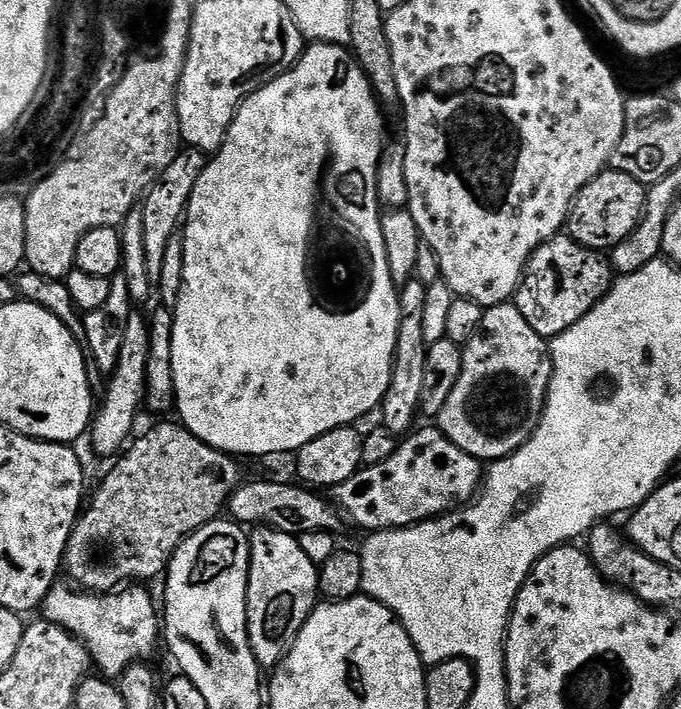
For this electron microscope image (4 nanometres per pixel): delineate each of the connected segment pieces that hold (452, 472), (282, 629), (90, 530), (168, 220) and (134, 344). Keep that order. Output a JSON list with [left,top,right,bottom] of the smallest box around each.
[[331,427,482,533],[248,527,320,670],[62,422,242,594],[142,150,205,282],[90,311,152,457]]

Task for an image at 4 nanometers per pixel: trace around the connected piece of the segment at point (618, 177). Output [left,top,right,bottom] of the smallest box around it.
[567,170,646,250]

